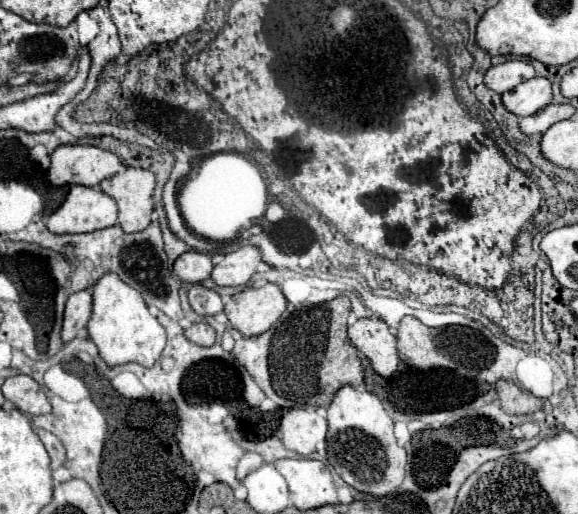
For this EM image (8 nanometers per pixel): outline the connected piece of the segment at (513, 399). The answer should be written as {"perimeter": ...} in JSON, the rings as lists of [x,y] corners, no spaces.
{"perimeter":[[[498,381],[496,391],[498,391],[504,413],[508,415],[526,415],[526,413],[536,413],[538,409],[542,409],[542,401],[538,397],[518,389],[510,381]]]}

